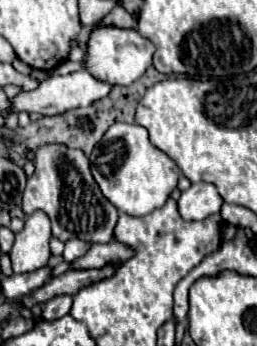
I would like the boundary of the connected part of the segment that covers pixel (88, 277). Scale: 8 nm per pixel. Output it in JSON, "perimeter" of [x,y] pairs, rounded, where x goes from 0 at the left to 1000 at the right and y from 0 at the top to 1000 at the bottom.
{"perimeter":[[[416,763],[401,775],[362,775],[362,780],[268,780],[237,798],[198,803],[198,815],[183,815],[167,832],[136,838],[128,850],[89,855],[82,873],[97,890],[113,890],[128,879],[167,879],[175,867],[191,867],[222,850],[276,850],[284,855],[284,850],[300,850],[300,838],[440,798],[447,780],[455,780],[455,769],[440,769],[440,763]]]}

